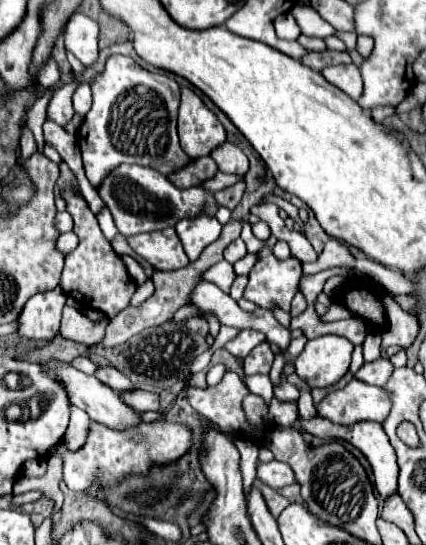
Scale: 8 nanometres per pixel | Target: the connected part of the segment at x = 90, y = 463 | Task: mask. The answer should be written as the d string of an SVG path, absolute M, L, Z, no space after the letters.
M90 423L88 437L84 447L70 451L66 447L66 441L62 439L52 447L50 457L62 457L64 463L64 482L67 487L82 489L90 487L94 481L98 481L100 487L114 485L122 479L126 473L146 473L152 463L164 463L174 461L180 455L184 455L190 449L190 429L178 423L140 423L140 429L136 433L116 433L116 429L108 429L100 423Z

